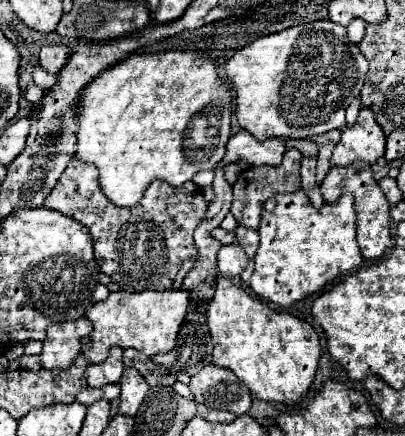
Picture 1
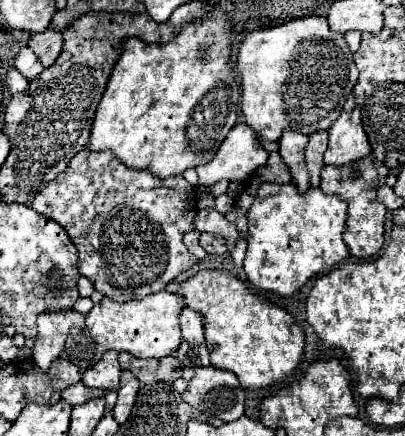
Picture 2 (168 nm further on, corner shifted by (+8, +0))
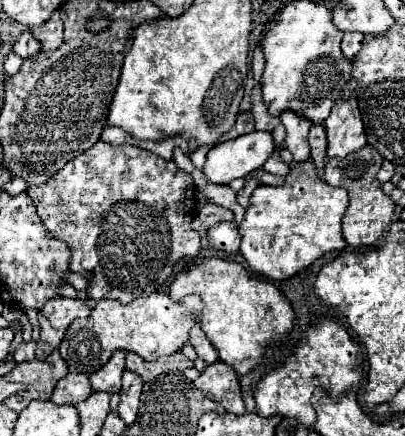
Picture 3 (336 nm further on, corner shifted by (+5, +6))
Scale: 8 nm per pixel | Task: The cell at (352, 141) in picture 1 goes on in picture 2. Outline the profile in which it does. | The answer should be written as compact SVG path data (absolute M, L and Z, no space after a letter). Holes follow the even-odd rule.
M354 109L352 113L342 113L328 129L328 135L330 141L324 153L326 165L348 165L372 153L358 109Z

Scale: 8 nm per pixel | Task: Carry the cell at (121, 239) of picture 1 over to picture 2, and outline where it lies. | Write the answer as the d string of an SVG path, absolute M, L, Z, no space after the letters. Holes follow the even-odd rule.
M80 151L68 167L48 183L32 201L32 209L60 223L72 243L78 249L80 275L94 283L94 289L102 291L114 301L142 299L150 293L162 291L178 273L190 269L198 259L182 243L182 235L194 229L196 217L196 189L182 175L172 179L158 179L148 171L136 171L122 165L110 151Z

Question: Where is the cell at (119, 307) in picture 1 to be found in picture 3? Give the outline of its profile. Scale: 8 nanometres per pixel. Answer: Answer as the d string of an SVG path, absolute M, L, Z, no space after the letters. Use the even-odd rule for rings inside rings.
M159 291L147 297L139 297L127 305L119 305L111 299L101 299L87 319L77 319L69 325L65 339L59 345L59 353L67 361L69 371L83 375L99 371L117 349L137 353L145 361L155 361L163 355L171 355L183 349L191 327L197 323L199 309L203 309L203 301L197 295L185 297L183 303L173 303L167 293Z

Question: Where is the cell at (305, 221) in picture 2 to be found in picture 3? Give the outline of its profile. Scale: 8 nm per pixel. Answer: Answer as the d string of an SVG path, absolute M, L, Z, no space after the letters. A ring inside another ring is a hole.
M313 161L293 165L285 185L259 185L249 201L245 219L239 225L243 235L241 255L255 273L283 281L329 251L343 251L345 239L341 235L341 219L347 209L349 195L343 187L331 187L317 177Z

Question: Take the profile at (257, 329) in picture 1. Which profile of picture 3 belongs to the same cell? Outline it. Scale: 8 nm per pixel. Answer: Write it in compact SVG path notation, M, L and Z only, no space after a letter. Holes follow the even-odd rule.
M205 257L189 269L177 273L169 287L169 297L179 303L191 293L199 295L205 303L199 323L205 335L213 341L219 359L233 367L239 375L261 365L267 345L287 337L295 323L295 313L287 297L275 285L251 277L251 273L235 261Z

